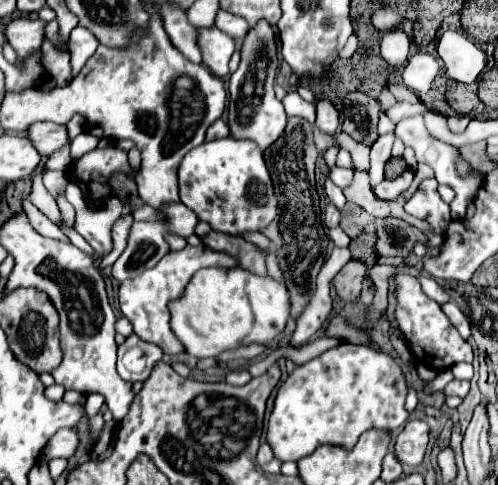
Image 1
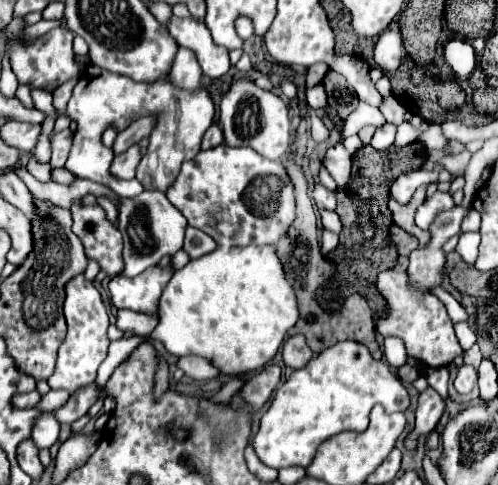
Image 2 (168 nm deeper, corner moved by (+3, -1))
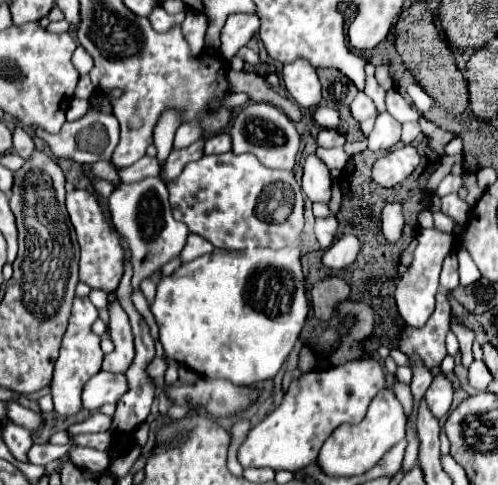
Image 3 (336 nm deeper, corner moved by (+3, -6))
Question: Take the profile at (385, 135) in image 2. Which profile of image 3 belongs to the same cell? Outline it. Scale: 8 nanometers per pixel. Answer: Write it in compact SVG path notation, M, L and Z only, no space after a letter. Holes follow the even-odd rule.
M380 113L372 133L368 135L368 149L370 151L392 149L400 141L400 129L402 125L390 113Z

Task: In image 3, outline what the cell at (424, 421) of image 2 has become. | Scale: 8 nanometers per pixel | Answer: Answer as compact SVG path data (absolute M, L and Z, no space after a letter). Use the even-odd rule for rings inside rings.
M436 375L432 385L428 387L428 391L424 395L426 401L428 401L428 407L430 407L430 411L434 413L436 419L446 417L446 413L450 411L452 393L454 393L452 379L448 379L446 375Z

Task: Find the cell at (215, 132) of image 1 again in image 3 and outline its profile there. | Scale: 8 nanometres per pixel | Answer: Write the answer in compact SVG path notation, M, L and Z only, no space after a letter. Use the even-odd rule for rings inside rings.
M216 133L216 135L206 139L206 147L204 147L206 155L226 153L226 151L232 151L232 143L230 143L230 135L228 133Z

